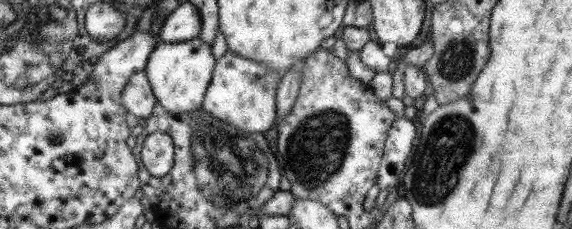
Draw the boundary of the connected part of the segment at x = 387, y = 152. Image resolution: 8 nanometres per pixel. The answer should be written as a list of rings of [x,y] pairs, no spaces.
[[[406,117],[396,119],[384,143],[384,159],[380,163],[380,174],[377,175],[377,185],[380,189],[395,190],[395,185],[405,173],[405,165],[411,155],[415,137],[417,137],[417,129],[413,119],[409,120]]]

